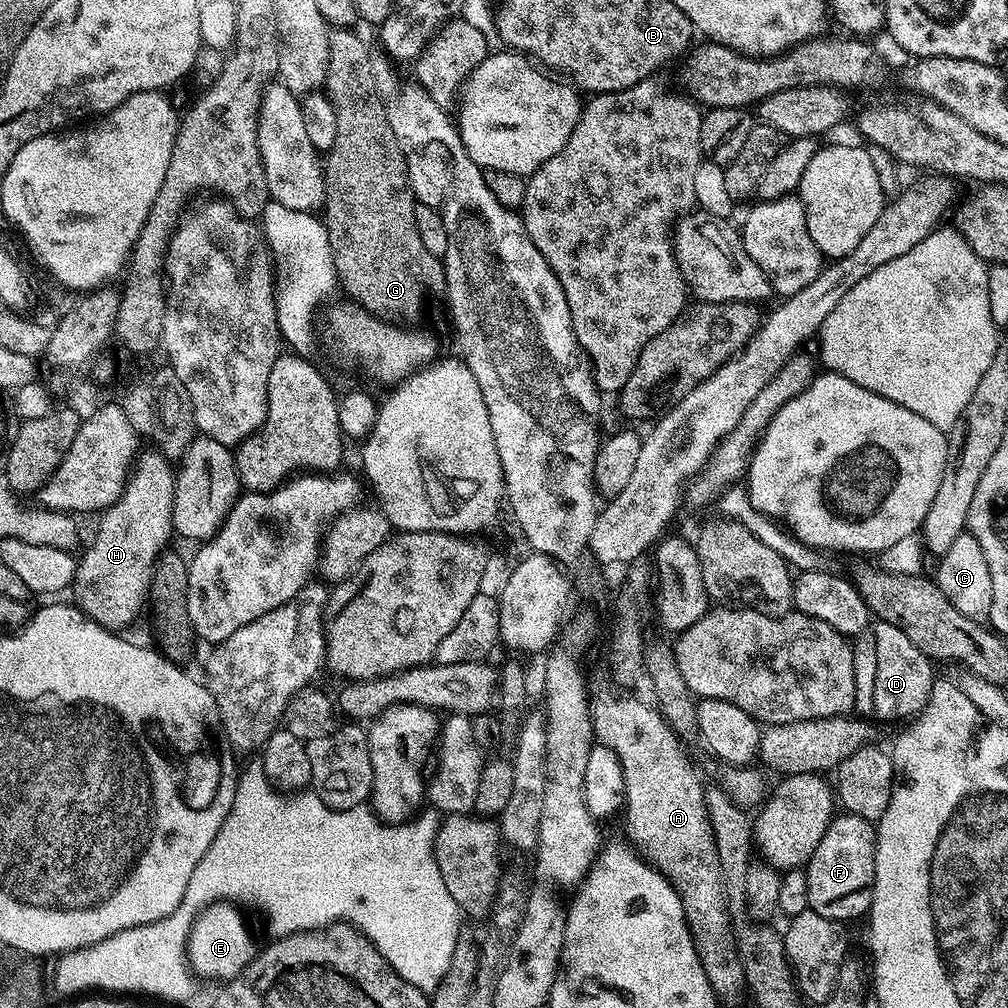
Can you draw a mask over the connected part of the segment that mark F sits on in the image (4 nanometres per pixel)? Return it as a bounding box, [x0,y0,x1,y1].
[808,814,876,922]

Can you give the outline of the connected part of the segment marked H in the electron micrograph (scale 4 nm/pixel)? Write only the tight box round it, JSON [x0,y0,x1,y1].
[71,446,176,630]

